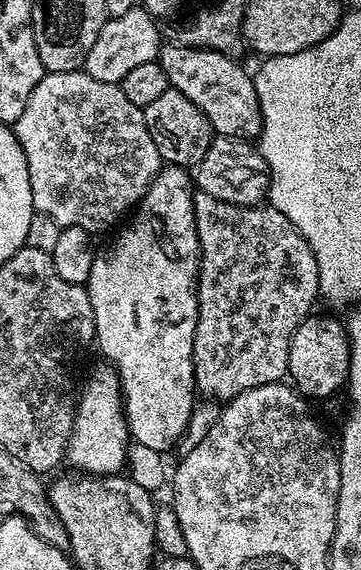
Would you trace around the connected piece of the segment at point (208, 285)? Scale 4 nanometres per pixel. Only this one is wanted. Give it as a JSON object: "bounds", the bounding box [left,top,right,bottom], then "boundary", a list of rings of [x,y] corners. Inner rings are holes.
{"bounds":[194,189,319,400],"boundary":[[[195,189],[194,191],[194,219],[196,220],[196,232],[202,249],[202,259],[198,262],[198,319],[196,320],[196,332],[194,333],[194,385],[199,395],[210,400],[229,400],[235,398],[240,392],[260,388],[264,384],[283,381],[288,374],[288,360],[290,359],[290,341],[300,328],[305,318],[311,317],[314,301],[319,301],[318,292],[318,265],[316,256],[304,240],[304,236],[284,216],[284,212],[274,209],[269,204],[257,206],[237,206],[228,204],[224,200],[216,200],[208,196],[208,192]]]}

